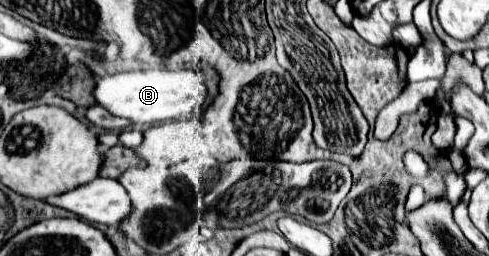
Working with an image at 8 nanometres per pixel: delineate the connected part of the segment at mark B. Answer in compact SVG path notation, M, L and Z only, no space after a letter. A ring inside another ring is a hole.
M142 69L124 71L98 79L94 97L112 115L126 117L140 125L154 125L164 121L174 121L178 117L190 117L196 107L200 107L208 97L208 73L202 69Z

